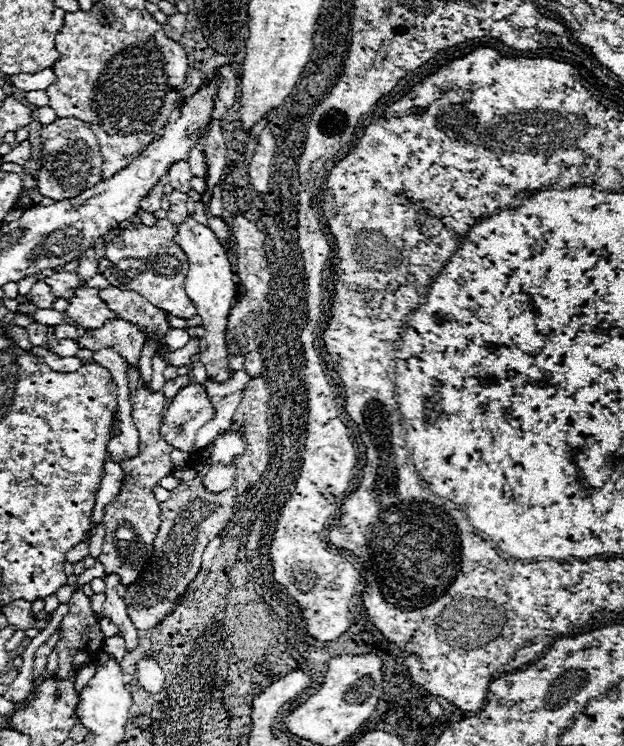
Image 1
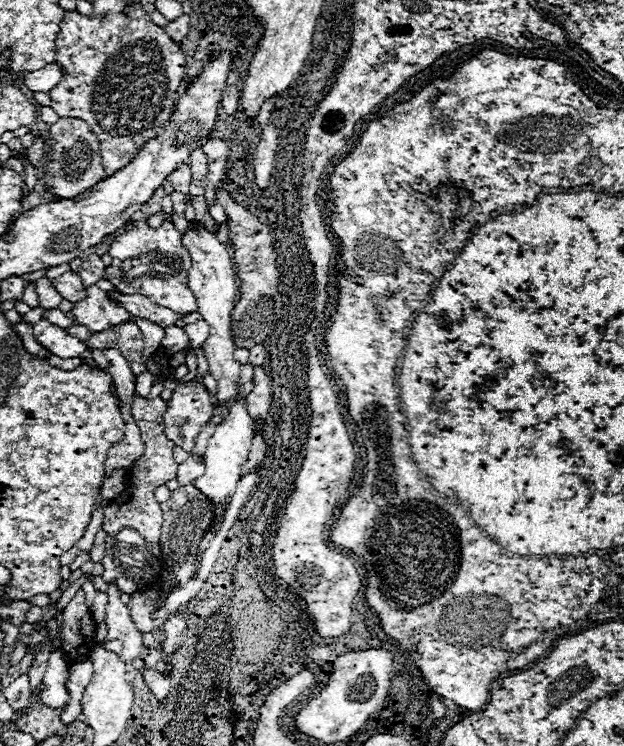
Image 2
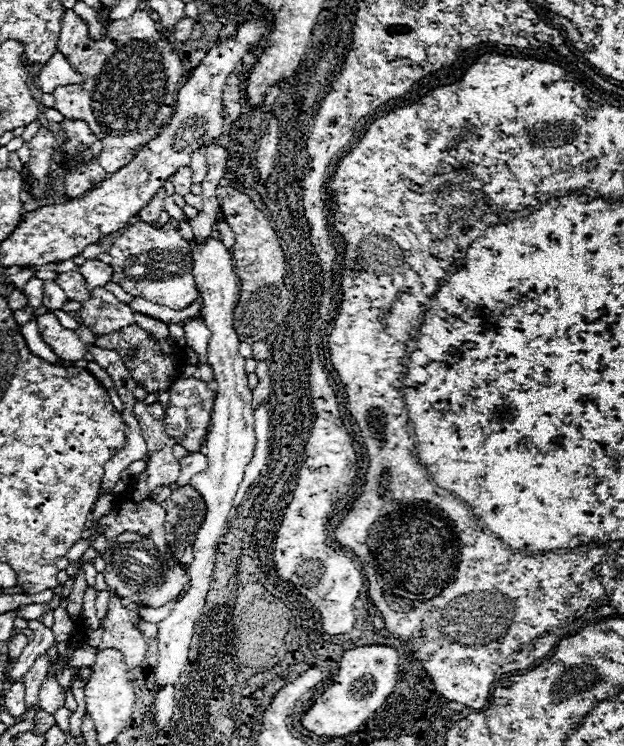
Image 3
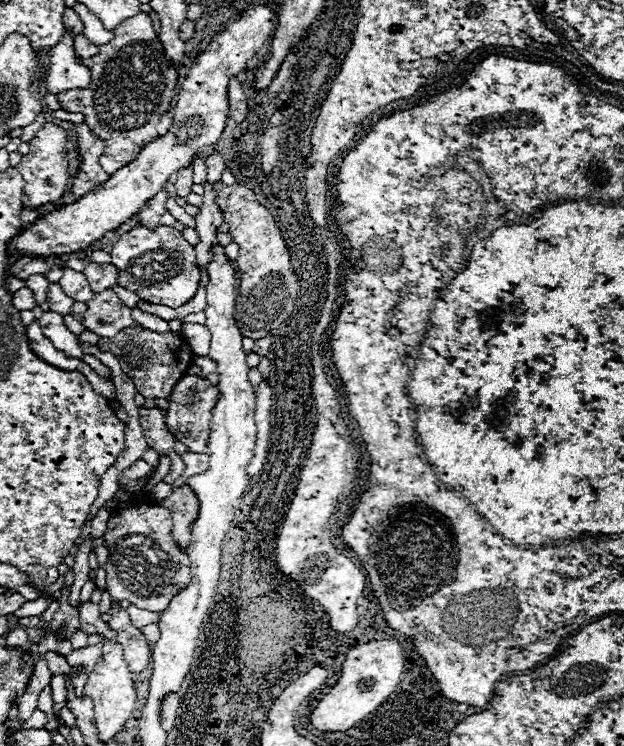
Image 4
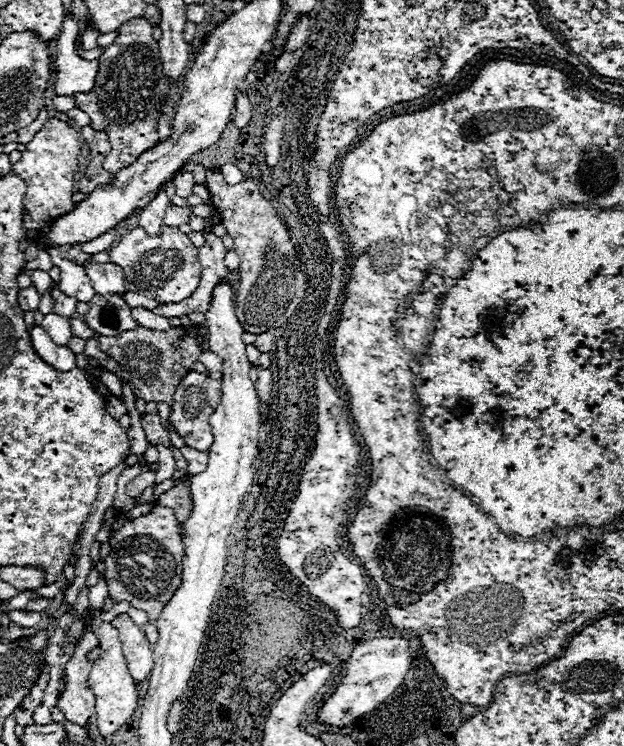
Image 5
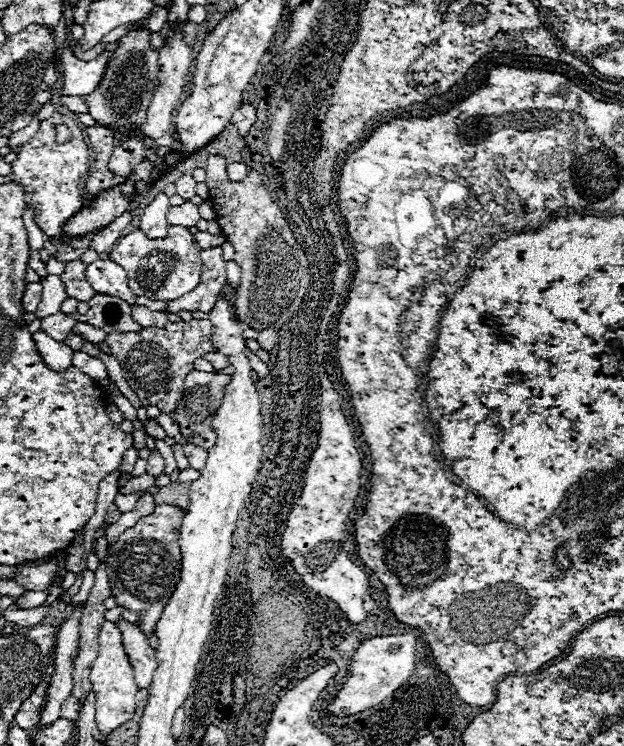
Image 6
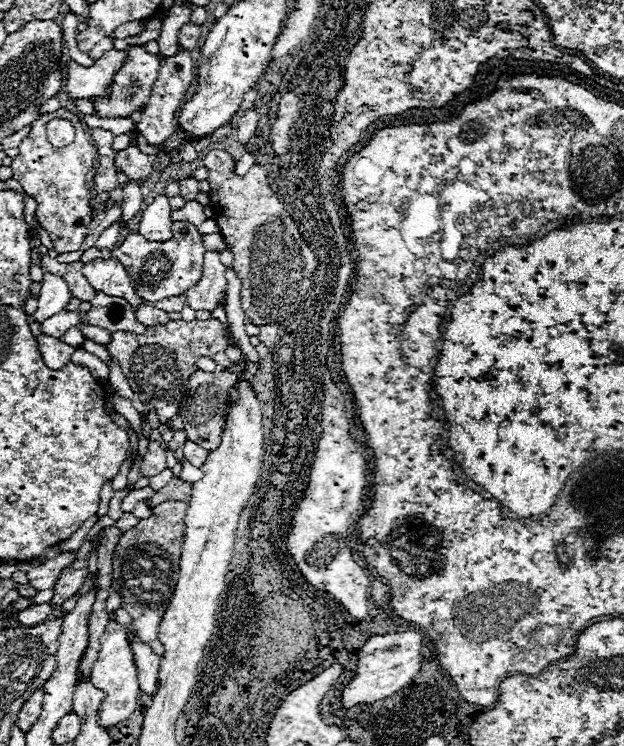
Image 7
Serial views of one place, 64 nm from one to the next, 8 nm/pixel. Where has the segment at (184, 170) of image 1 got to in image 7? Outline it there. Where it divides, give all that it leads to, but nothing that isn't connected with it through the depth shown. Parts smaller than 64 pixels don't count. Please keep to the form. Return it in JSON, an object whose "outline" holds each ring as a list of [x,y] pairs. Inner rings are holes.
{"outline":[[[186,178],[186,180],[180,180],[180,196],[190,202],[190,200],[196,200],[200,188],[198,188],[198,180],[196,178]]]}

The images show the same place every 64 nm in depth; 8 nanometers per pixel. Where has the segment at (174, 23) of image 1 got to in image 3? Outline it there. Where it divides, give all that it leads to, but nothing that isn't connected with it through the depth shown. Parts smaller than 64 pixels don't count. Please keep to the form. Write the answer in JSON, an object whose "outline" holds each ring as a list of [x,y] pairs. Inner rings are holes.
{"outline":[[[182,18],[182,20],[176,24],[174,36],[176,36],[178,42],[186,42],[186,40],[190,40],[190,34],[192,34],[192,18]]]}

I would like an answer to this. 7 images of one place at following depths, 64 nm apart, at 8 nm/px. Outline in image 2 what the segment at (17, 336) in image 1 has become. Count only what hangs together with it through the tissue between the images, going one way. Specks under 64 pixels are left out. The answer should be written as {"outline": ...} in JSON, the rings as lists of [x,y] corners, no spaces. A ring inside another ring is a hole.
{"outline":[[[26,322],[14,324],[14,330],[16,330],[18,336],[22,338],[22,344],[24,344],[26,352],[30,352],[30,354],[34,354],[34,356],[38,356],[38,358],[48,358],[48,356],[50,356],[50,352],[48,352],[44,346],[36,344],[34,326],[32,326],[32,324],[26,324]]]}

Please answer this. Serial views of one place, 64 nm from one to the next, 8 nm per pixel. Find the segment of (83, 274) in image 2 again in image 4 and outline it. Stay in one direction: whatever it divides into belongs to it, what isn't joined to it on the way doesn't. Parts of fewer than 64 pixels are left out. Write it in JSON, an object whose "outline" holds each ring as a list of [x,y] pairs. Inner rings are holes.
{"outline":[[[90,262],[84,268],[84,274],[90,280],[90,288],[94,288],[94,292],[104,292],[112,286],[118,286],[118,268],[114,268],[114,264]]]}

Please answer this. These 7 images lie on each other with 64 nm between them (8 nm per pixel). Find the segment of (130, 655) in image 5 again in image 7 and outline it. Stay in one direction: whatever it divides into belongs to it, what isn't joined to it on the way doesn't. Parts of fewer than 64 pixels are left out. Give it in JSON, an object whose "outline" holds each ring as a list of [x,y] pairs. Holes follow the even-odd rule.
{"outline":[[[130,632],[130,644],[132,644],[132,650],[134,650],[140,690],[148,696],[154,696],[158,692],[160,658],[152,652],[152,648],[148,644],[142,644],[132,632]]]}

